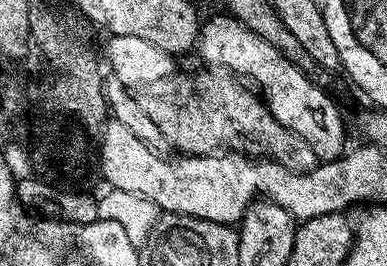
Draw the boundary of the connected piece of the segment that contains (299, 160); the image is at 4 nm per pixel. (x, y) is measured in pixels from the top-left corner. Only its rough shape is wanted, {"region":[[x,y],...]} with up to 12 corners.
{"region":[[178,72],[140,100],[183,155],[318,161],[255,91]]}

